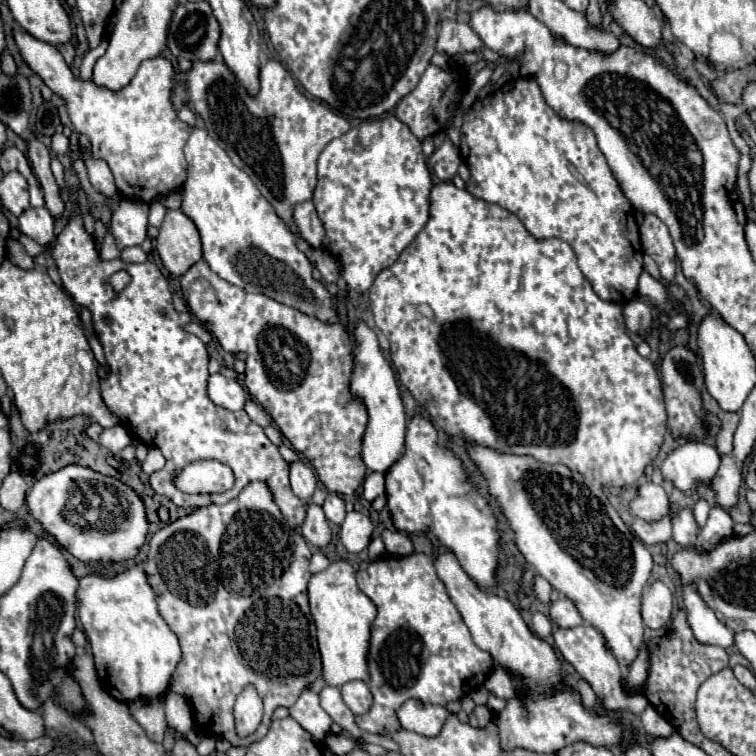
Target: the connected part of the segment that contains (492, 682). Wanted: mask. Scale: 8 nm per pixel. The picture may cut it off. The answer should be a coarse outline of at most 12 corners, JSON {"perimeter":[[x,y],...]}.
{"perimeter":[[494,666],[484,686],[498,698],[512,700],[512,676]]}

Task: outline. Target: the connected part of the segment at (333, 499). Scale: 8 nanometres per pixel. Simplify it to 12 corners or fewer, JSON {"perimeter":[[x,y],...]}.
{"perimeter":[[330,492],[322,510],[334,524],[344,522],[346,508],[338,494]]}

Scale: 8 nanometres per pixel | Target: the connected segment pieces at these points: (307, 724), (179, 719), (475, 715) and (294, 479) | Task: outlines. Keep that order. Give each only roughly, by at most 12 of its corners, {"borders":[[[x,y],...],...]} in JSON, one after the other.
{"borders":[[[304,690],[290,716],[316,740],[330,732],[332,718],[318,694]],[[168,694],[166,722],[170,728],[186,734],[192,730],[190,704]],[[476,706],[470,714],[474,728],[484,728],[492,722],[492,712],[486,706]],[[304,462],[290,464],[290,486],[310,500],[318,478]]]}

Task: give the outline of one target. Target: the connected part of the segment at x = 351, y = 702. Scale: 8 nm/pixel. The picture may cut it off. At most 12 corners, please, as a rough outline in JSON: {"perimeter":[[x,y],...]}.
{"perimeter":[[362,680],[342,684],[340,692],[354,714],[372,706],[372,694]]}

